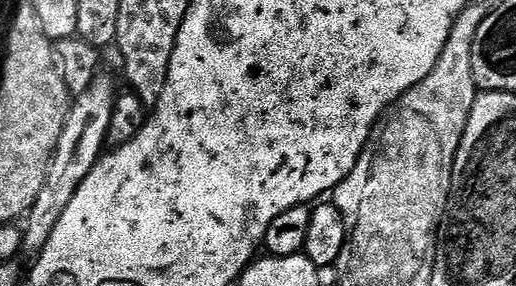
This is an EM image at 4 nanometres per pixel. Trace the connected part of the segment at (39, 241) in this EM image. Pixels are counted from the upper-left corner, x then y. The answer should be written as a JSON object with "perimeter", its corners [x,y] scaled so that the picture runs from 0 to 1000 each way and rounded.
{"perimeter":[[[194,262],[165,322],[143,343],[138,381],[130,392],[130,427],[118,458],[114,510],[107,521],[107,549],[99,559],[87,654],[79,654],[72,710],[64,710],[43,790],[47,888],[74,892],[87,850],[95,850],[95,822],[103,822],[103,794],[110,794],[118,752],[126,752],[126,724],[134,724],[141,682],[149,682],[149,654],[165,640],[172,598],[180,598],[184,573],[202,545],[200,503],[211,493],[225,336],[227,308],[223,311],[221,290],[205,262]]]}

